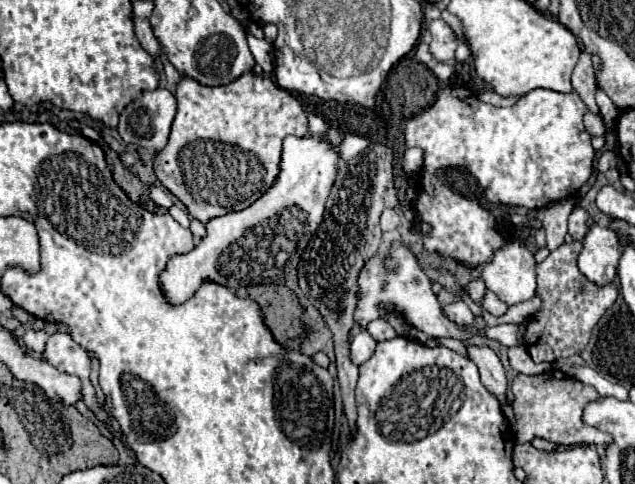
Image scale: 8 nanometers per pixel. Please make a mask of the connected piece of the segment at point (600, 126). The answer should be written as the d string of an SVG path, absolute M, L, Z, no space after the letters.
M588 111L586 113L586 129L588 129L590 135L604 135L606 133L606 125L604 125L602 115Z

